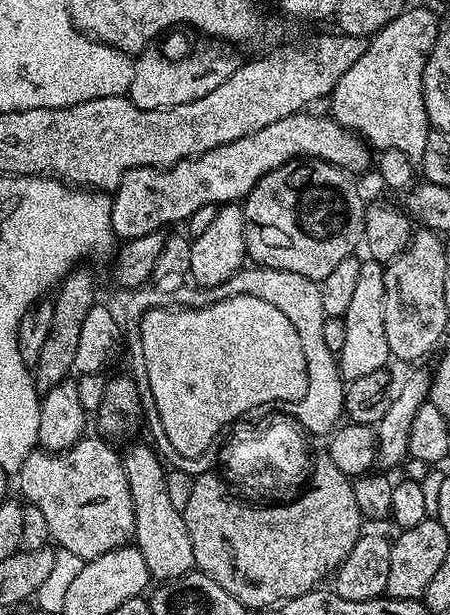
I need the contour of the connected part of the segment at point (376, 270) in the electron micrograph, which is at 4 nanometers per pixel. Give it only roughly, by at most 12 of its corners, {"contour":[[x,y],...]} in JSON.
{"contour":[[363,259],[337,352],[344,380],[384,370],[385,267]]}

